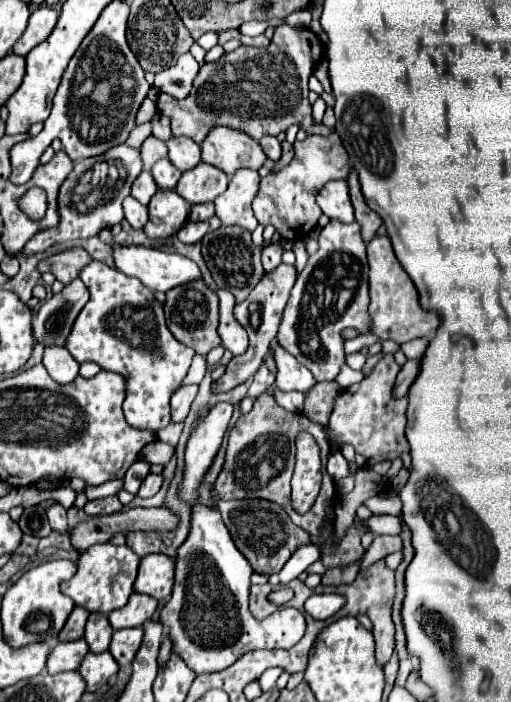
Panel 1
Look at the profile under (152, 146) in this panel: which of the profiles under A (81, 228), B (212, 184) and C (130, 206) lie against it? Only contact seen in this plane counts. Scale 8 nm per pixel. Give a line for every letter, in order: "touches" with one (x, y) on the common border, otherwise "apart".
A: touches (141, 159)
B: apart
C: apart

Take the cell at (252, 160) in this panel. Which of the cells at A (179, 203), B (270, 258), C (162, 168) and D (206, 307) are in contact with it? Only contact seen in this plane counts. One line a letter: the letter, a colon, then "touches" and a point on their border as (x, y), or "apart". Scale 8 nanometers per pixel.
A: apart
B: apart
C: apart
D: apart

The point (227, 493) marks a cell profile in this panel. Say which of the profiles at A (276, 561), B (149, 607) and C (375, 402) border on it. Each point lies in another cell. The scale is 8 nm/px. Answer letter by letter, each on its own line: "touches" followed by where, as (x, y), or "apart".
A: touches (275, 503)
B: apart
C: touches (328, 437)

